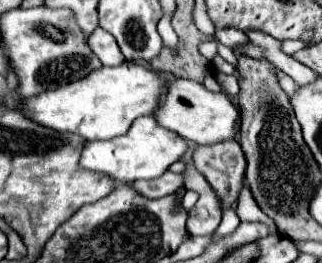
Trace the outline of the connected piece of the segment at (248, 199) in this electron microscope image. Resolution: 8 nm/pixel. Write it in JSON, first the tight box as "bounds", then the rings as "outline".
{"bounds":[236,184,278,234],"outline":[[[244,184],[242,190],[240,190],[240,196],[238,196],[238,204],[236,204],[236,214],[240,220],[258,220],[258,222],[266,222],[268,226],[272,226],[272,234],[278,234],[276,228],[274,228],[274,222],[254,204],[254,198],[252,198],[252,192],[250,188]]]}

